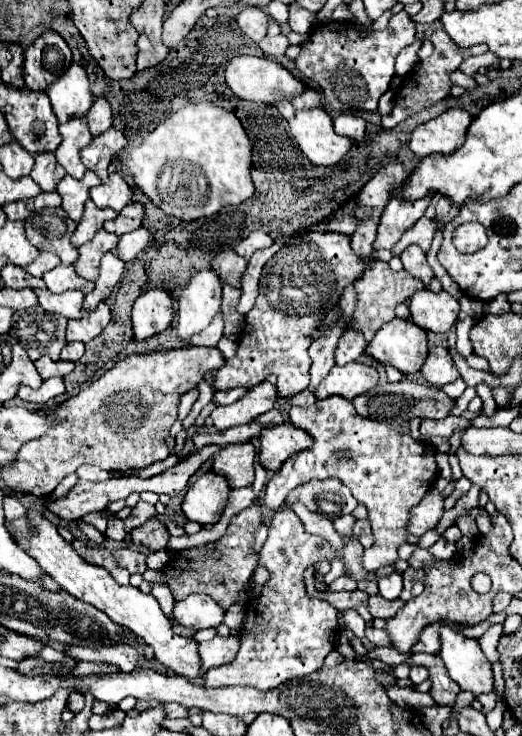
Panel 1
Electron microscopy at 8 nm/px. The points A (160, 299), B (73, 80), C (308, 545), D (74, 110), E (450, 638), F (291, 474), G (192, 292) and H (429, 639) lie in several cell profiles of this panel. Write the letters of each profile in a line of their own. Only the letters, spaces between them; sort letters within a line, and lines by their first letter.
A
B D
C
E
F
G
H

